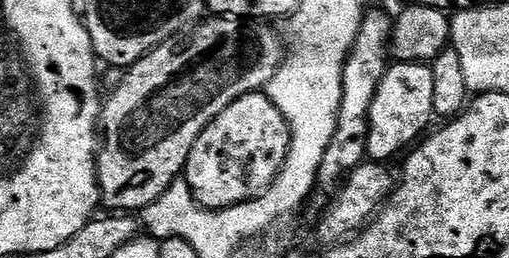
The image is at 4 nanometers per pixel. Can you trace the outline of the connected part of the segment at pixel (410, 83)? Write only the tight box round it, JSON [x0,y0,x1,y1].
[367,61,435,161]

